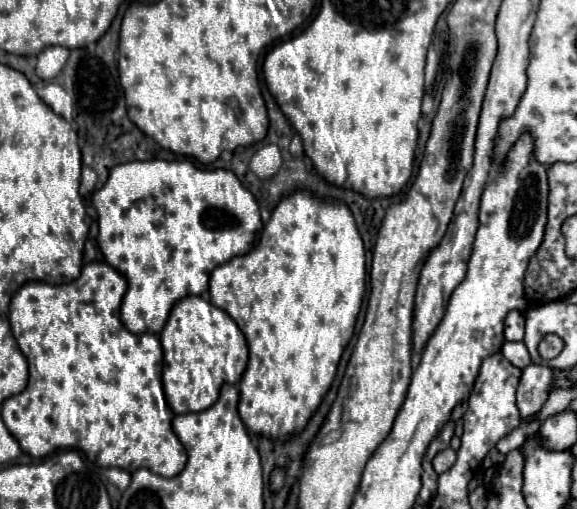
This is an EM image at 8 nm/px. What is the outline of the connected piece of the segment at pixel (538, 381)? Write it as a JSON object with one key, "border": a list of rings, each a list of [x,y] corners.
{"border":[[[529,364],[521,372],[519,388],[517,388],[517,408],[521,412],[521,420],[533,420],[543,404],[547,402],[549,390],[553,384],[553,370],[549,366]]]}

